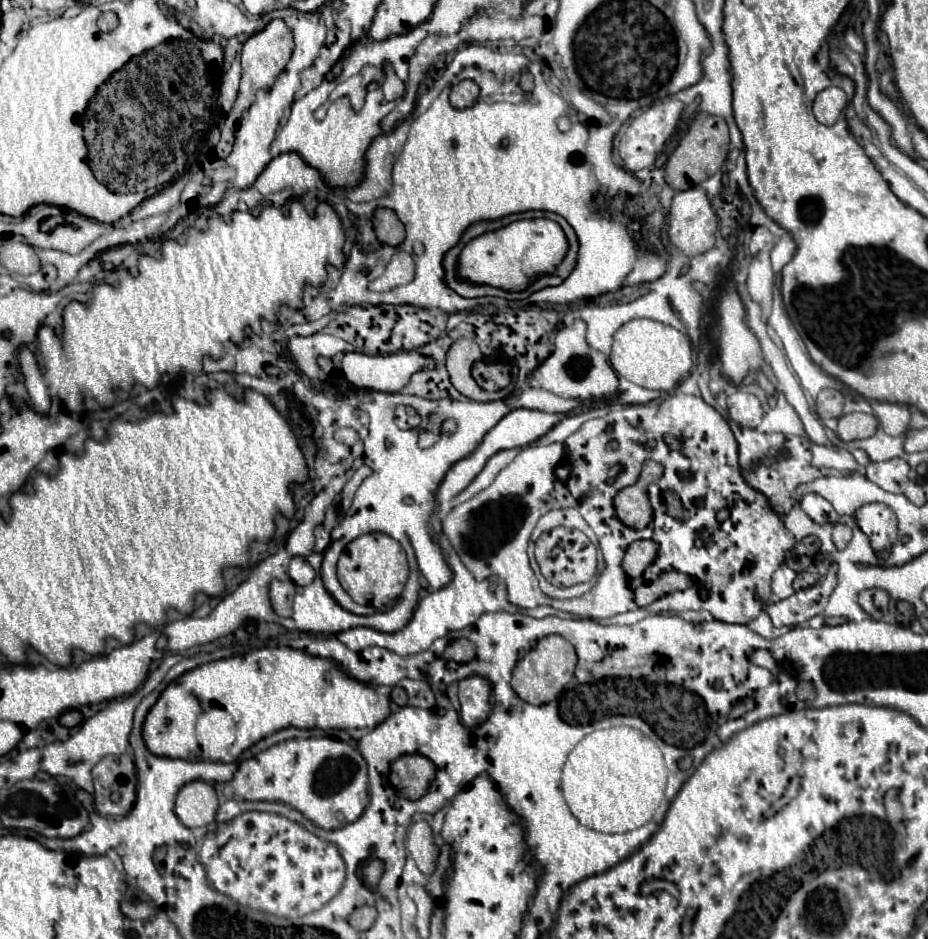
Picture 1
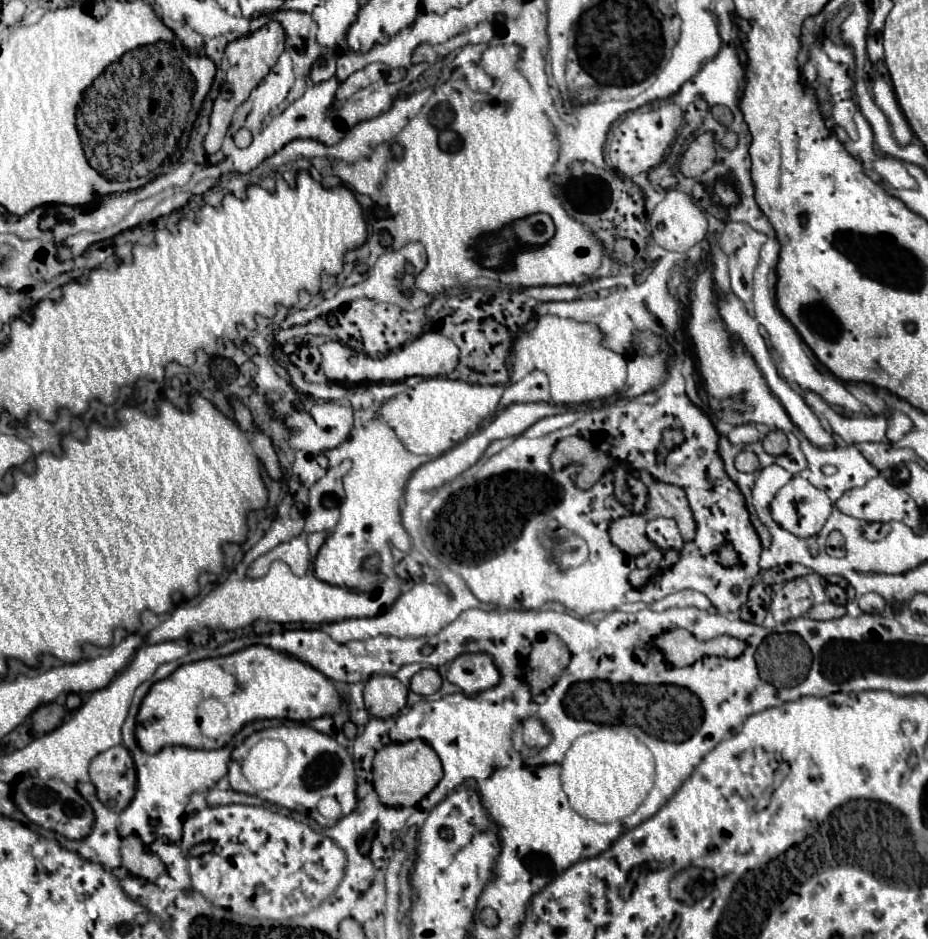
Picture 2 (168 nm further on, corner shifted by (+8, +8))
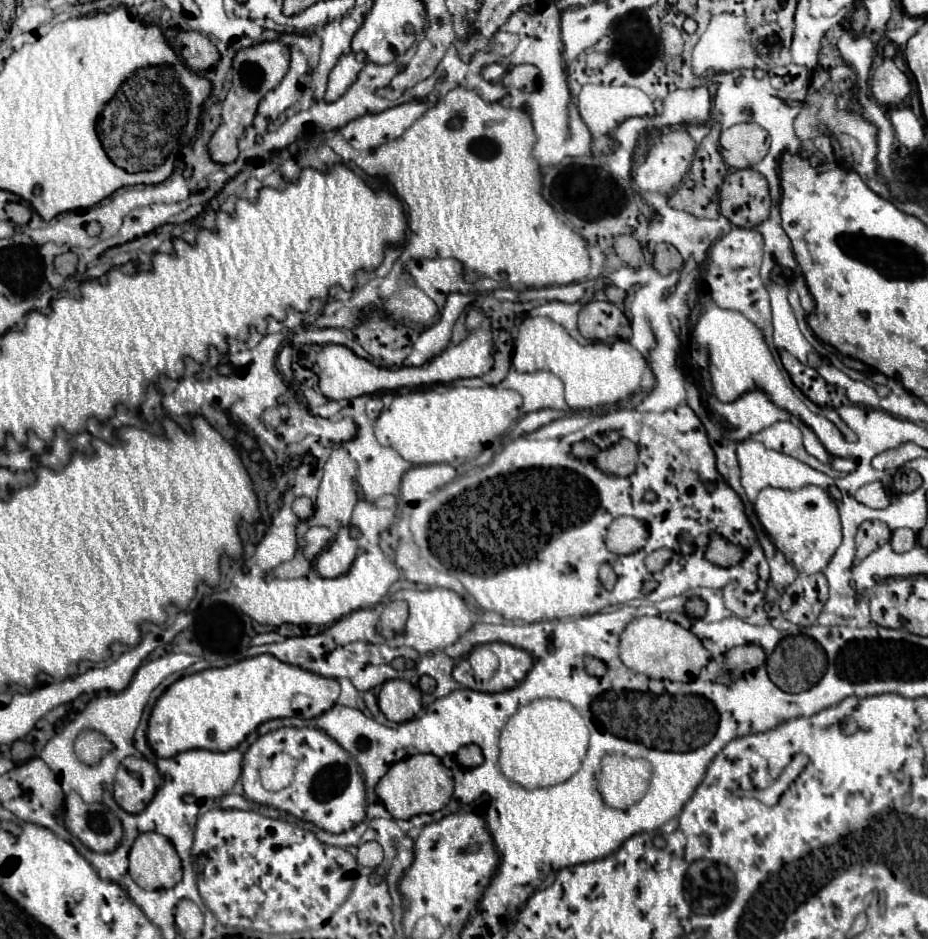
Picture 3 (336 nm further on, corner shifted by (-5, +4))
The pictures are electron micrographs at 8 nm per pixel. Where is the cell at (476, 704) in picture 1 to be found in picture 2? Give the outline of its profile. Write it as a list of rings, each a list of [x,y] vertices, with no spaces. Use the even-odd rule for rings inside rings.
[[[465,653],[449,663],[447,679],[453,685],[457,685],[463,693],[473,695],[473,693],[495,687],[501,679],[501,671],[497,669],[493,657],[489,657],[487,653]],[[465,661],[471,661],[475,665],[475,669],[465,671],[463,669]]]

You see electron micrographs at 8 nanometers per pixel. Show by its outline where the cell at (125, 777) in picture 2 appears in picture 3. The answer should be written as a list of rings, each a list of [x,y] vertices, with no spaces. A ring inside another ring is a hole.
[[[126,757],[114,779],[114,799],[128,813],[140,813],[146,809],[156,789],[160,787],[160,773],[156,765],[144,757]]]

